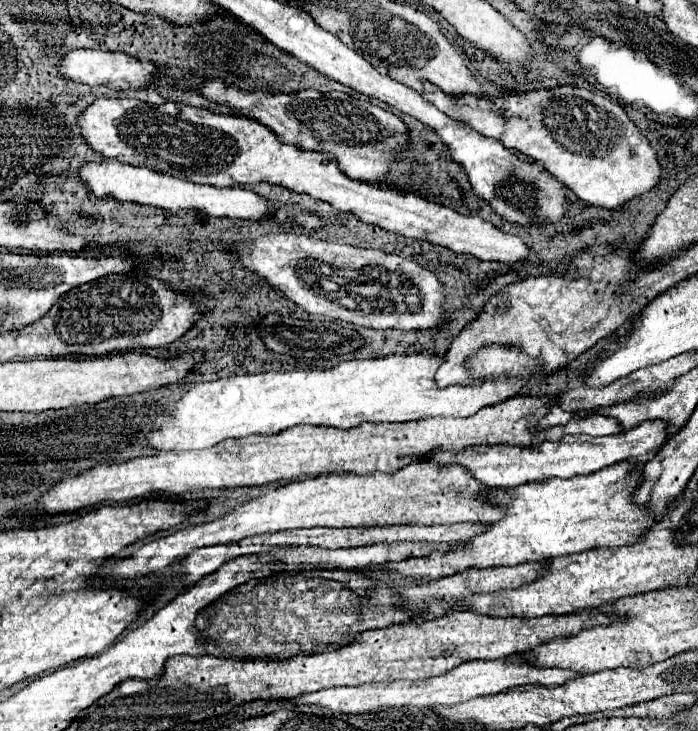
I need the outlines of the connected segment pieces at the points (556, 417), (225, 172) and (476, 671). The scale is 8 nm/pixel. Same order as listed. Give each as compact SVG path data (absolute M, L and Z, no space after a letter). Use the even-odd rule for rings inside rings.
M553 406L551 412L539 420L539 428L547 428L547 426L557 426L557 424L567 424L569 418L573 418L571 412L565 412L559 406Z
M99 98L79 116L79 128L95 152L101 152L107 158L117 158L131 166L145 166L181 180L219 188L255 182L281 184L289 190L325 200L337 210L353 212L367 224L381 226L383 230L407 238L421 238L451 248L457 254L473 254L479 260L497 260L505 264L531 260L531 250L525 246L525 242L521 242L521 238L507 236L481 218L461 216L451 208L427 202L413 192L405 194L347 178L343 172L339 172L337 164L327 160L327 156L321 152L307 152L297 146L283 144L275 134L271 134L271 130L249 118L215 114L207 108L175 102L151 106L147 102L129 98Z
M511 654L511 656L499 658L499 660L463 662L463 664L455 666L453 670L449 670L441 676L433 676L433 678L425 678L425 680L395 680L395 682L361 684L361 686L353 686L353 688L327 688L327 690L305 694L301 698L293 698L289 702L291 704L319 704L319 706L325 706L325 708L337 710L337 712L363 714L363 712L371 712L371 710L377 710L377 708L401 708L401 706L421 708L421 706L435 706L435 704L451 706L451 704L467 702L467 700L477 698L477 696L501 694L505 690L519 688L519 686L529 686L529 684L557 688L557 686L563 686L569 680L575 680L577 676L581 676L581 674L575 672L575 670L539 668L539 666L531 664L531 660L527 660L527 656Z

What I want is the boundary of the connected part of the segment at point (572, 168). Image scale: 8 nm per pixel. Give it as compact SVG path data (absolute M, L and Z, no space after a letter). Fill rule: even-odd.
M425 82L421 96L431 102L437 110L447 114L457 122L465 122L475 132L485 138L499 140L505 148L523 152L535 162L541 162L549 174L553 174L561 184L565 184L579 200L591 206L601 206L607 210L615 210L627 200L641 196L651 190L661 180L661 166L657 162L657 154L651 148L649 140L639 132L639 128L629 120L625 110L591 90L577 86L557 86L545 90L529 90L529 92L505 92L503 96L449 96L435 88L435 84Z

